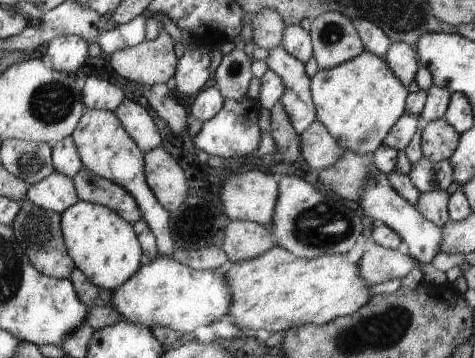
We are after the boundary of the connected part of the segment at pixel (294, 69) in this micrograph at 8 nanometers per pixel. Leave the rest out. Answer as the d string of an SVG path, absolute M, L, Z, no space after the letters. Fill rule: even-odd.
M281 46L269 50L267 65L282 79L285 91L279 103L286 111L294 130L300 134L317 120L311 97L311 78L304 71L305 63L288 54Z

